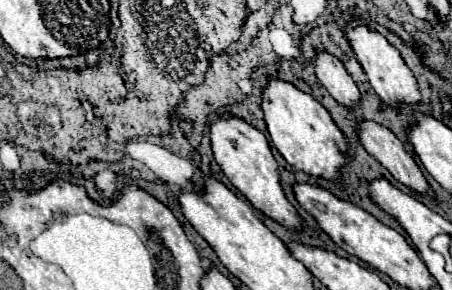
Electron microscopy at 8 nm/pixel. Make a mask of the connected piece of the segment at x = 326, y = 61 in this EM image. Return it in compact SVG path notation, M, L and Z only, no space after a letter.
M320 52L316 56L314 66L316 66L316 78L338 104L342 104L344 108L354 108L360 104L360 90L336 56Z

